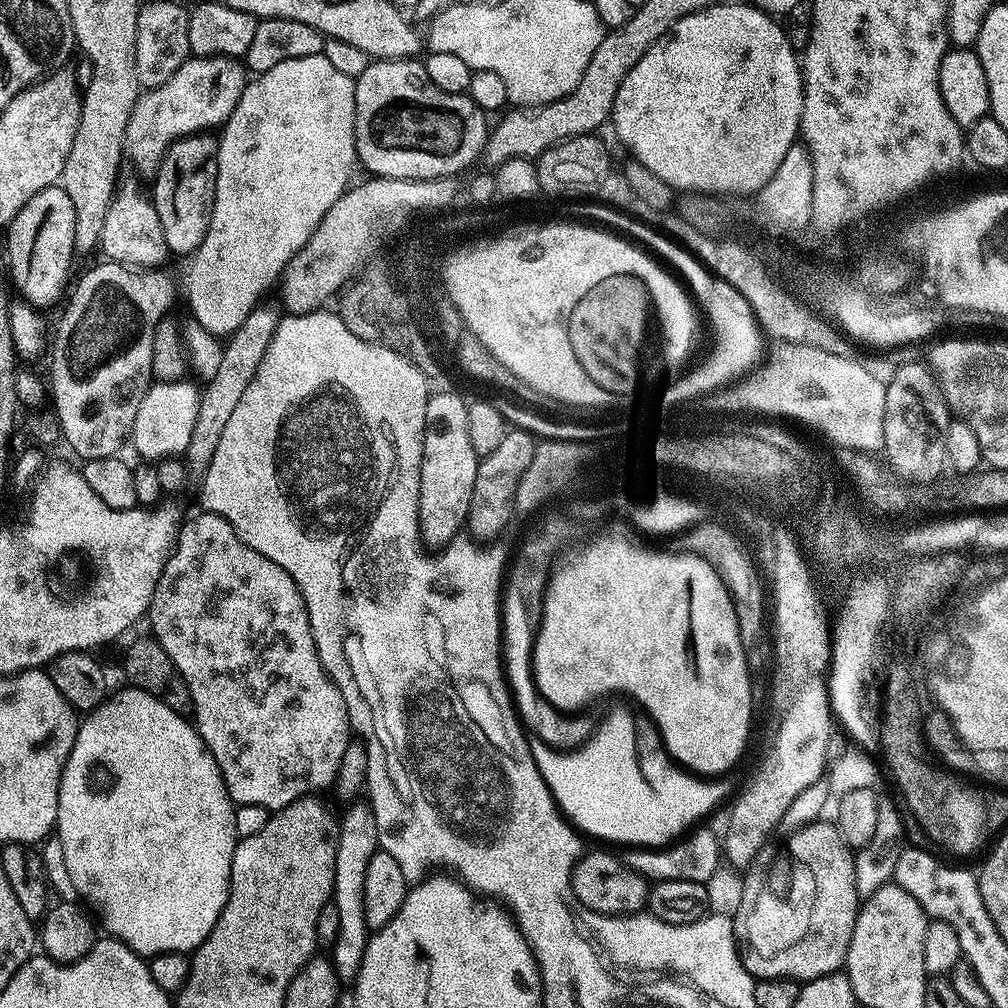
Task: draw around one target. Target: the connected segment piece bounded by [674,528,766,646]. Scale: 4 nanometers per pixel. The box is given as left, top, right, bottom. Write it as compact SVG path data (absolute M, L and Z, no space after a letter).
M700 528L700 532L690 532L675 537L675 547L679 551L687 552L689 556L701 556L722 578L732 596L732 605L738 618L740 638L745 645L752 646L760 640L760 631L764 628L764 602L766 606L766 592L760 585L760 576L756 573L757 565L744 560L740 556L740 548L736 548L736 540L728 536L728 532L720 532L720 528Z

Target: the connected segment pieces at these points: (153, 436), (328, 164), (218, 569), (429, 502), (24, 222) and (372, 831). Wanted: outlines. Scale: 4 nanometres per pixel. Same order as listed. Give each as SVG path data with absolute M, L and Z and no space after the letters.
M161 380L148 385L138 406L138 418L134 418L130 437L130 444L136 447L141 461L159 462L165 458L179 457L187 449L200 405L198 388L188 383L184 380Z
M323 54L311 56L310 58L290 58L286 62L278 62L270 70L259 73L253 82L245 83L244 92L238 98L232 113L228 115L227 120L222 125L222 131L219 133L220 149L216 157L218 158L218 174L216 175L216 197L212 207L212 217L210 226L206 230L206 238L191 253L188 264L188 308L192 311L191 319L200 327L206 329L209 334L217 338L227 338L233 332L246 322L246 318L261 303L264 291L272 283L279 281L284 275L284 269L288 267L294 254L306 246L310 234L322 222L326 210L338 202L338 198L349 187L353 179L352 167L357 167L356 158L356 86L353 80L346 78L346 74L340 73L331 62L326 62Z
M203 510L197 513L197 516L192 516L185 524L183 521L179 525L176 544L172 548L172 553L168 555L168 561L162 570L162 578L158 578L158 586L148 607L146 621L148 620L149 626L152 627L151 635L160 643L162 650L166 650L170 662L174 662L178 674L182 674L190 690L192 699L190 712L194 717L196 732L204 740L214 762L218 762L218 770L226 782L226 790L230 794L232 803L237 806L245 804L279 810L290 806L296 800L305 799L309 794L320 794L316 792L322 791L323 788L331 789L338 774L338 762L342 762L342 754L346 754L346 746L350 743L348 707L338 686L320 665L314 634L310 630L308 611L294 578L290 578L290 574L282 570L282 566L270 562L270 558L258 554L256 550L250 550L250 546L246 546L242 538L238 538L230 522L226 522L226 518Z
M451 390L433 391L426 402L426 422L424 423L424 445L420 455L420 534L432 544L444 544L459 528L465 527L470 510L470 498L474 494L474 478L478 474L481 457L470 446L470 429L466 427L468 400Z
M59 186L34 194L34 198L30 198L30 202L26 202L22 210L18 210L11 224L7 225L6 232L8 232L8 264L12 267L21 290L24 291L21 292L23 299L37 306L54 303L68 280L68 271L72 268L72 256L77 255L74 246L74 205L70 202L70 194L66 194L66 190Z
M364 802L353 803L350 807L344 810L344 817L341 815L338 820L338 831L336 834L336 857L334 858L334 886L332 887L332 898L331 903L338 906L338 934L336 935L336 940L330 946L330 959L334 970L336 971L336 976L342 982L352 982L355 981L356 975L360 973L360 967L362 966L362 958L364 957L364 951L368 945L368 938L370 935L370 929L368 923L366 922L366 906L364 905L364 891L366 890L366 866L370 866L370 858L374 858L374 854L378 851L380 843L378 842L378 822L374 818L371 807Z

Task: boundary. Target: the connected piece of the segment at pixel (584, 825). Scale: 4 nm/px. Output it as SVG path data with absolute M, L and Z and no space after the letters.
M612 712L592 733L587 744L576 751L560 751L538 739L531 741L534 762L550 786L552 796L560 805L560 811L581 833L601 836L604 840L617 840L628 846L664 846L675 841L681 834L687 833L707 812L712 812L724 799L727 801L728 784L724 778L693 778L687 771L681 770L674 785L672 797L663 796L643 770L635 752L635 722L633 713Z

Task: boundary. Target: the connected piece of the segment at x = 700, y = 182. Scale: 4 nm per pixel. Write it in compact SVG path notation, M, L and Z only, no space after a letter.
M721 2L718 6L703 8L701 12L695 12L686 18L682 18L665 36L658 38L658 42L654 42L654 46L650 46L650 50L646 50L646 54L642 54L642 58L638 58L638 66L634 66L634 70L630 70L630 74L626 74L626 78L622 78L622 86L618 86L618 98L614 98L614 106L612 107L610 117L611 127L616 127L616 132L620 135L621 142L626 144L633 151L632 154L639 159L644 166L649 167L650 170L658 174L660 179L664 179L673 190L715 194L737 194L736 192L759 193L766 186L766 182L770 182L770 178L774 178L774 170L778 170L778 165L782 162L782 158L786 158L786 150L790 150L790 146L797 143L798 137L801 135L800 119L802 118L802 110L804 109L804 74L801 61L798 59L797 49L793 48L792 43L788 41L787 31L785 31L781 25L779 28L779 26L772 21L775 19L773 19L769 13L765 12L762 8L753 6L751 3L748 4L728 4L728 2Z

